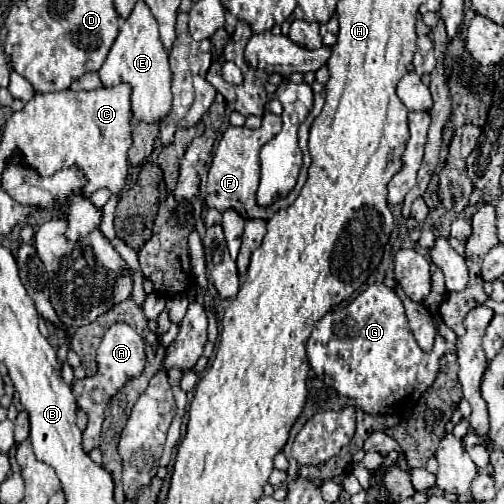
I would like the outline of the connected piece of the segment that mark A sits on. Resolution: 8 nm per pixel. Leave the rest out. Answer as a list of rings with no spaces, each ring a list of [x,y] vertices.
[[[115,323],[109,327],[105,333],[99,349],[97,349],[97,365],[99,371],[95,377],[85,377],[85,379],[75,379],[73,381],[73,395],[77,399],[77,405],[87,411],[89,415],[89,425],[83,433],[83,451],[91,453],[95,447],[99,447],[99,437],[101,437],[101,423],[105,419],[105,407],[109,405],[111,397],[133,377],[141,375],[145,367],[145,343],[137,335],[135,329],[131,329],[127,323]]]

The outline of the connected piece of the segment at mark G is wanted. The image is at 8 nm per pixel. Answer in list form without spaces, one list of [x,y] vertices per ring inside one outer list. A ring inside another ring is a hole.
[[[373,283],[349,305],[329,311],[323,319],[315,323],[313,333],[307,341],[307,357],[313,371],[317,375],[323,373],[323,381],[327,387],[335,389],[341,397],[353,399],[355,405],[369,415],[387,415],[401,413],[409,403],[417,401],[421,393],[425,393],[431,387],[439,373],[439,359],[447,353],[447,349],[439,349],[439,345],[443,343],[445,339],[437,335],[433,349],[429,353],[421,351],[407,325],[401,299],[395,295],[393,289],[385,287],[383,283]]]

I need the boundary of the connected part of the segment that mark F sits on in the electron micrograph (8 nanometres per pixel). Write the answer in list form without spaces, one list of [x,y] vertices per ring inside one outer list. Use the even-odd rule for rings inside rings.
[[[315,93],[315,103],[313,103],[313,109],[311,113],[307,115],[307,119],[301,123],[299,127],[299,147],[303,151],[303,167],[301,167],[301,173],[299,173],[299,179],[297,179],[297,185],[293,187],[293,191],[289,191],[287,197],[281,197],[277,199],[277,203],[271,203],[269,207],[259,207],[257,205],[257,185],[259,185],[259,149],[273,137],[281,131],[281,117],[279,115],[273,115],[273,113],[265,113],[263,115],[263,123],[259,129],[247,129],[247,127],[227,127],[219,145],[217,145],[217,151],[215,151],[215,157],[213,157],[213,163],[211,163],[211,169],[209,169],[209,179],[207,179],[207,197],[205,197],[205,205],[207,207],[215,207],[219,211],[225,211],[225,209],[235,209],[241,217],[247,217],[247,219],[253,219],[253,217],[259,217],[259,219],[269,219],[277,209],[283,209],[283,207],[289,207],[295,197],[299,195],[305,179],[307,179],[307,169],[311,165],[311,157],[309,157],[309,151],[307,151],[307,137],[309,137],[309,127],[313,123],[313,119],[321,113],[321,107],[325,103],[325,93]]]

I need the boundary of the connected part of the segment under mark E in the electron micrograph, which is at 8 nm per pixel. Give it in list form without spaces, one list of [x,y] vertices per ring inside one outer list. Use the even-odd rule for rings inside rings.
[[[137,3],[127,19],[121,19],[119,35],[105,59],[105,63],[99,69],[101,83],[107,85],[119,85],[121,81],[127,81],[133,87],[131,103],[133,103],[133,121],[161,121],[169,109],[171,109],[171,71],[169,71],[169,57],[167,49],[163,47],[157,31],[157,21],[151,15],[149,7],[145,3]]]

